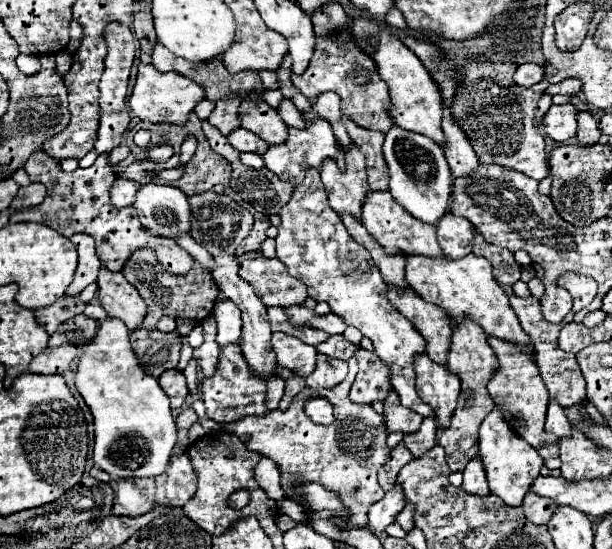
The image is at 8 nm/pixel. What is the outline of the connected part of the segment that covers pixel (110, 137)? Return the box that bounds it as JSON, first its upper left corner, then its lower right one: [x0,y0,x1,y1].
[95,21,135,153]

